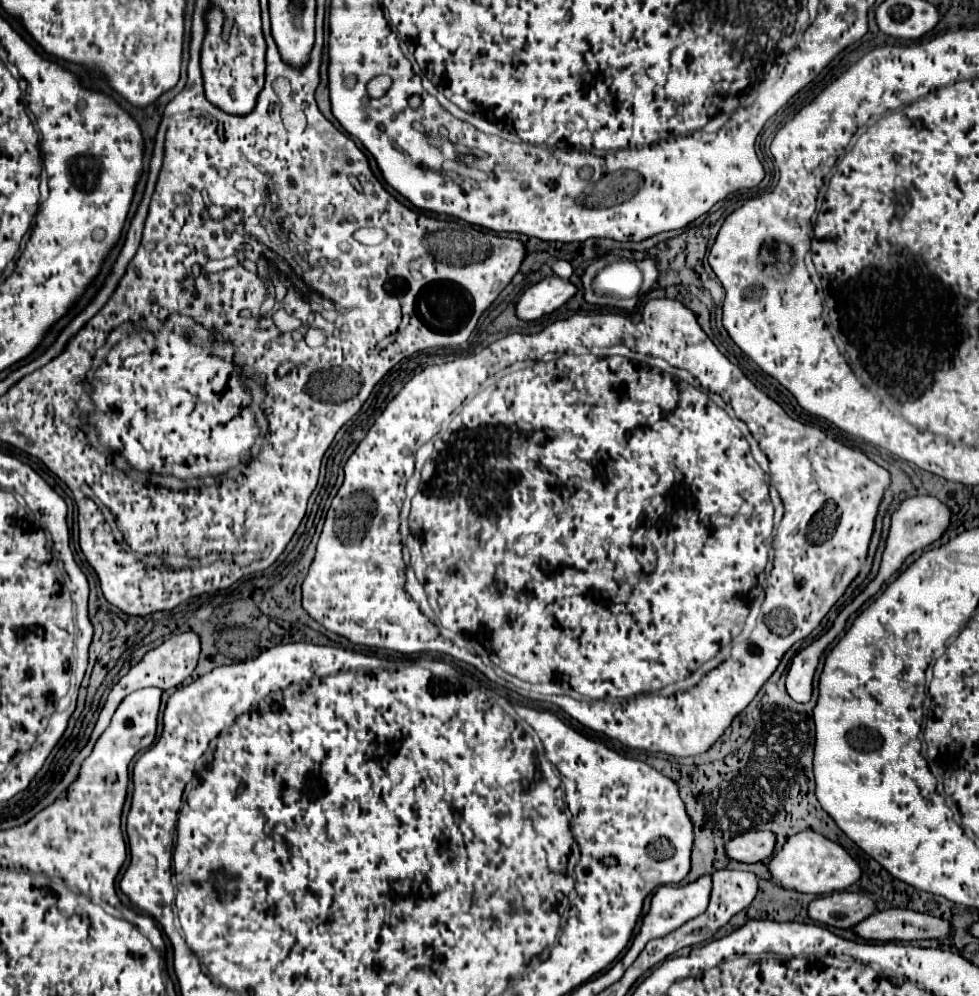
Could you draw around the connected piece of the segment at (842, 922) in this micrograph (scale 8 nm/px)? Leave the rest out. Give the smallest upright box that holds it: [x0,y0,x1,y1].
[808,893,876,929]

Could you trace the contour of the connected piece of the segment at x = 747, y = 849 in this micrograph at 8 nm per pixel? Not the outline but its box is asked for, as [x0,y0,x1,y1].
[726,831,776,863]

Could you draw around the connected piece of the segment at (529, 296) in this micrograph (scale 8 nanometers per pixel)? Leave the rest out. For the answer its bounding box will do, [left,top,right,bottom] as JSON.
[516,275,576,321]

